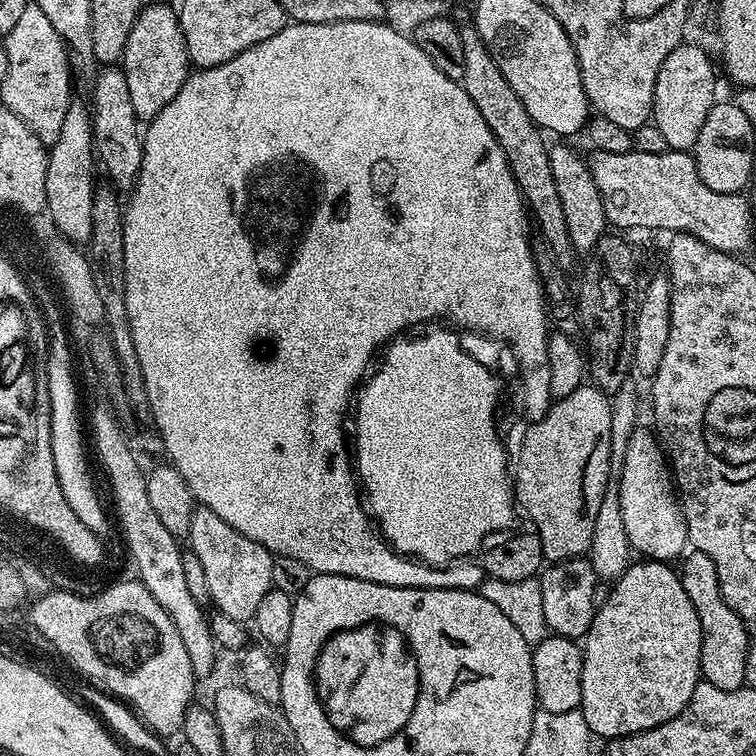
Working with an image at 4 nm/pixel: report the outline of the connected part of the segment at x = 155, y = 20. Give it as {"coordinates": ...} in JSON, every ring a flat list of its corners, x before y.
{"coordinates":[[148,4,141,7,138,18,130,30,130,38,126,38,126,50,122,57,122,67,126,78,126,87,130,90,130,102,134,102,134,110,141,121,152,120,182,90,185,80,190,75,190,61,186,50,186,38,182,34,180,17,177,9,168,4]]}

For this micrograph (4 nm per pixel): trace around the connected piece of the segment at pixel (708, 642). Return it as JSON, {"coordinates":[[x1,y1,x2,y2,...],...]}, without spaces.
{"coordinates":[[689,551,679,561,678,571,682,590,686,590,686,598,690,598,690,603,694,605,694,614,698,614,698,622,702,626,702,679,710,682,710,686,718,686,718,690,738,690,745,687,750,629,742,622,742,618,738,618,738,614,734,614,734,610,730,610,730,606,726,606,726,598,722,598,722,590,718,590,718,570,714,570,710,554]]}

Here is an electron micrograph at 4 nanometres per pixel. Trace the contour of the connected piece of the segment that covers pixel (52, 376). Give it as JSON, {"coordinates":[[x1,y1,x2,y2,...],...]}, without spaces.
{"coordinates":[[54,312,50,313,48,318,44,320,44,336,48,338,48,346,46,348,47,356,42,360,42,374,45,378,45,384,47,386,48,401,51,406,51,450,54,457,55,474,58,475,59,485,62,487,62,492,66,497,66,502,73,508,74,514,94,534,101,540,106,540,110,534,110,526,112,527,111,517,106,516,106,512,102,506,102,502,96,492,94,482,92,480,92,474,90,472,90,464,86,456,86,448,84,446,84,436,86,440,86,434,82,432,82,420,80,418,80,402,78,400,78,380,69,375,70,364,68,362,73,357,72,350,68,344,68,338,66,336,66,330,62,324,61,318]]}

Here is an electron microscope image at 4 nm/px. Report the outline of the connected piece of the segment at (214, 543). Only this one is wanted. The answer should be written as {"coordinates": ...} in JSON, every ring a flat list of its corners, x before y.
{"coordinates":[[199,506,193,507,186,543,202,564,208,599,212,604,216,603,215,611,236,621,251,621,262,603,262,597,272,589,272,553,266,550,266,546,246,538,246,534,238,534,238,530,222,522,214,510]]}

